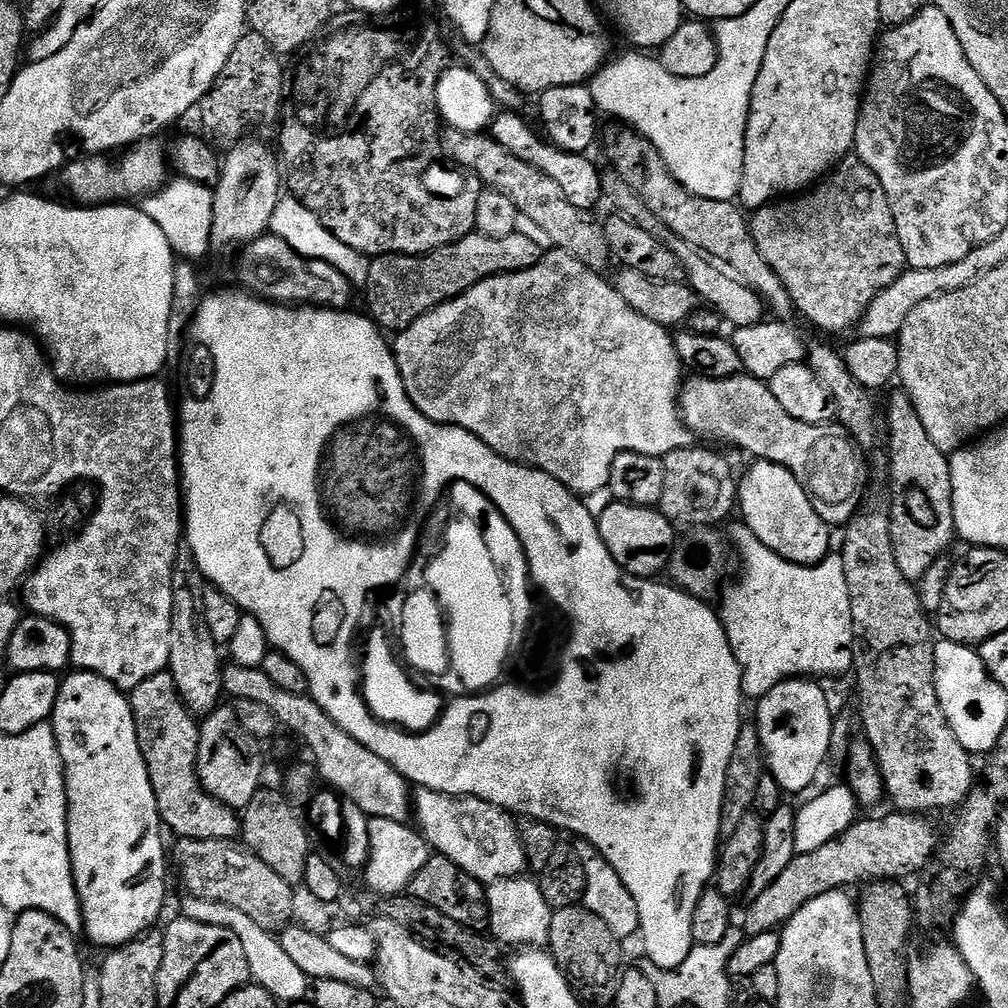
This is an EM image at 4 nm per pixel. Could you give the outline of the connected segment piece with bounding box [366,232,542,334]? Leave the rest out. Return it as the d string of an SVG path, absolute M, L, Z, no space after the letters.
M515 232L506 234L506 238L473 234L422 256L403 256L400 252L377 256L369 266L367 311L385 333L399 334L430 310L460 296L486 278L530 270L541 255L542 249L536 243Z

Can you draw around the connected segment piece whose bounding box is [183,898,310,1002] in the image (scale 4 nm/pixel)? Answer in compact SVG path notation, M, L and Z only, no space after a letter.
M185 899L183 915L194 922L206 922L206 926L222 926L228 928L238 938L242 938L242 947L246 949L246 962L250 962L252 980L261 984L277 1002L284 1000L300 1000L309 995L310 981L308 976L290 959L290 954L282 950L279 939L273 933L267 932L254 918L246 918L242 910L234 910L225 904L213 900Z

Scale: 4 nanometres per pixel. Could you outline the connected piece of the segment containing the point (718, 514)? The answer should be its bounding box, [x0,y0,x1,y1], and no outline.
[658,446,738,530]

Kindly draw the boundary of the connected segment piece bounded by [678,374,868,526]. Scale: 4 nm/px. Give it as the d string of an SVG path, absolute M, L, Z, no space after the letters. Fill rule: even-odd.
M747 374L717 380L693 375L691 379L683 381L678 393L680 419L684 421L689 432L697 437L713 436L716 440L725 440L726 443L749 452L756 460L769 460L789 468L812 500L814 510L818 510L818 518L822 518L829 526L847 525L848 521L861 511L860 499L864 496L864 483L868 480L868 468L864 465L865 453L844 427L832 422L807 424L798 422L798 418L790 418L790 414L782 410L778 398L774 398L774 394L768 389L767 383L755 380Z

